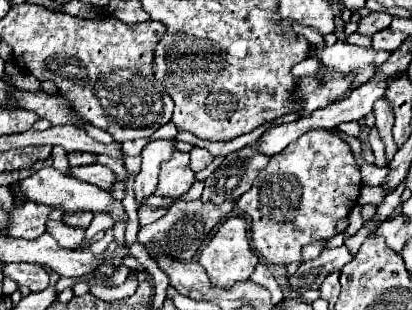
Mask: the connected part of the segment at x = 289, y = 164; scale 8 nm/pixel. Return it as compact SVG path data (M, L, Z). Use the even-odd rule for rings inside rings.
M311 130L299 136L283 152L269 158L265 170L259 172L249 192L237 200L237 208L251 218L251 238L255 252L271 264L291 264L301 260L301 248L309 242L331 238L337 220L345 218L357 204L361 190L361 172L349 146L329 130Z

